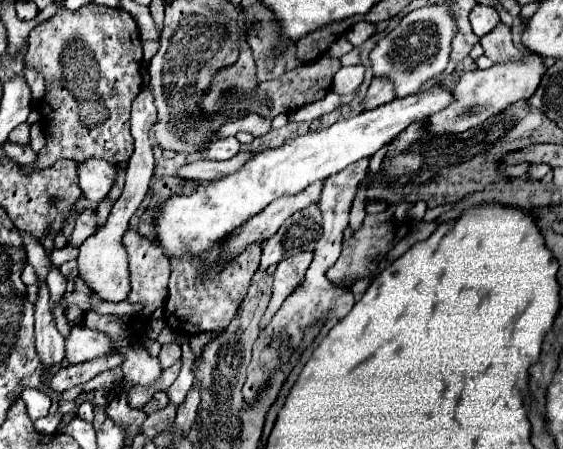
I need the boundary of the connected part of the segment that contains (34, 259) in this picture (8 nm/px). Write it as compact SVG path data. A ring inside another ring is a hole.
M23 237L25 239L25 251L27 251L27 261L37 269L37 275L41 281L47 279L47 273L51 269L51 263L45 255L43 245L35 245L35 241L31 241L31 237Z

